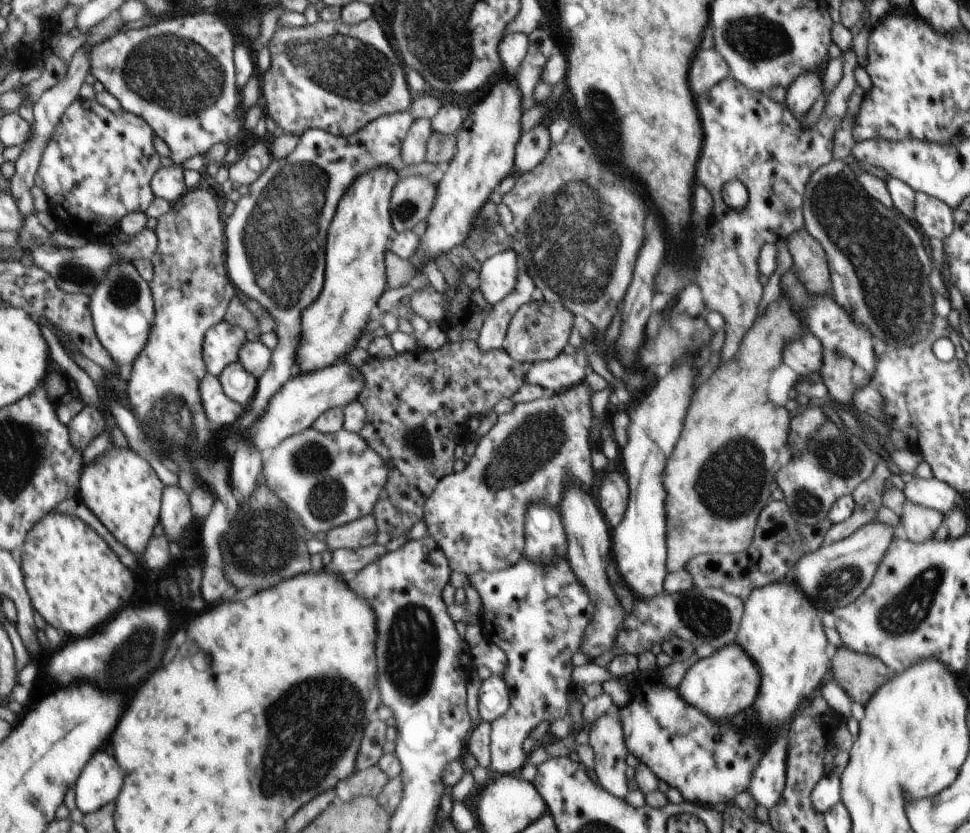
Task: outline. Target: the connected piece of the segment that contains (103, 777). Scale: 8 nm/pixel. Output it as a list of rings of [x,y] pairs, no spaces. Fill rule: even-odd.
[[[98,752],[76,782],[76,804],[83,813],[95,813],[115,801],[122,790],[122,770],[112,754]]]

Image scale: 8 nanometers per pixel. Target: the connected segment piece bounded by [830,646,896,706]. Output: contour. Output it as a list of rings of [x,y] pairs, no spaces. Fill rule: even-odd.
[[[842,646],[831,659],[831,677],[846,691],[846,694],[862,706],[879,687],[896,674],[878,657],[859,653]]]

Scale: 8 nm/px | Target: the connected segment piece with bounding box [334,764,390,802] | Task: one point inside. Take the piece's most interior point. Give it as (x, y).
(369, 782)

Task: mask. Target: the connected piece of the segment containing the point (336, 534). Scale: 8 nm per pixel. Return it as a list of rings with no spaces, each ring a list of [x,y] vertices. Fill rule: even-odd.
[[[366,515],[342,527],[334,527],[327,532],[325,542],[328,550],[357,549],[376,542],[377,524],[374,515]]]

